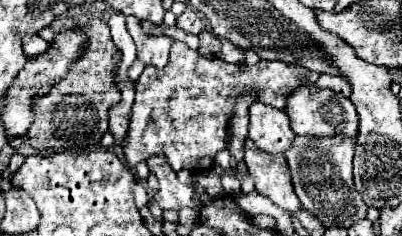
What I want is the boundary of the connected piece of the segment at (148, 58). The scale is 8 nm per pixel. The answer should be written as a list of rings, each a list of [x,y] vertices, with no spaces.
[[[126,17],[126,29],[136,43],[138,61],[142,61],[144,65],[152,65],[156,69],[168,63],[168,51],[170,51],[170,45],[174,43],[172,37],[146,35],[136,17]]]

